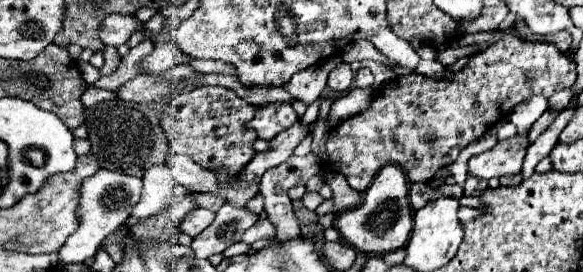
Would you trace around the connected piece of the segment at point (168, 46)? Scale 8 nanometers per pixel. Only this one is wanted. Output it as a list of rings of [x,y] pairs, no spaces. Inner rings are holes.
[[[169,40],[169,42],[155,46],[155,52],[147,60],[143,60],[143,68],[147,74],[159,74],[159,72],[165,72],[177,64],[185,64],[189,60],[191,60],[191,56],[183,54],[179,50],[179,46],[173,40]],[[173,54],[175,54],[175,60],[173,60]]]

